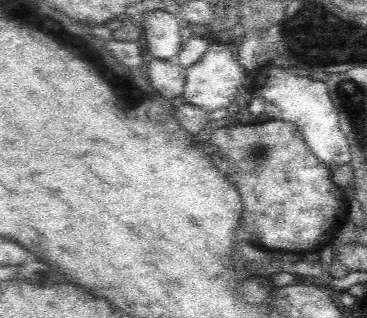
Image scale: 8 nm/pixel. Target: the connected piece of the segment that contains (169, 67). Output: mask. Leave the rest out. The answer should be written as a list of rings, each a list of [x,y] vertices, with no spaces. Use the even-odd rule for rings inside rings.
[[[174,55],[170,60],[154,59],[148,64],[150,82],[164,98],[176,98],[182,95],[184,90],[187,69],[178,65],[177,60],[177,55]]]

